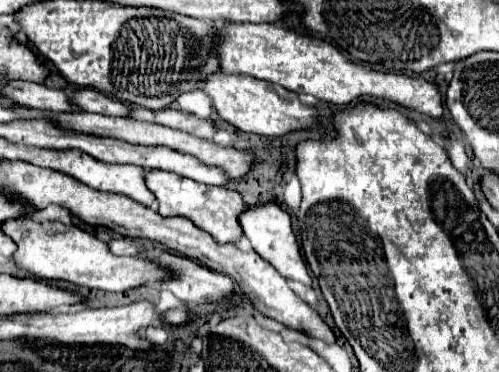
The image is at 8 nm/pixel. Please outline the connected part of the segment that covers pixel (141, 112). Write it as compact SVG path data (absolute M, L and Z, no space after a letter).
M132 107L130 113L128 113L128 117L136 119L136 121L160 123L160 125L166 125L166 127L190 133L190 135L200 137L200 139L210 139L214 135L214 127L212 127L210 121L200 119L196 115L190 115L190 113L182 113L182 111L170 109L170 107L158 109L158 111L144 109L144 107Z

